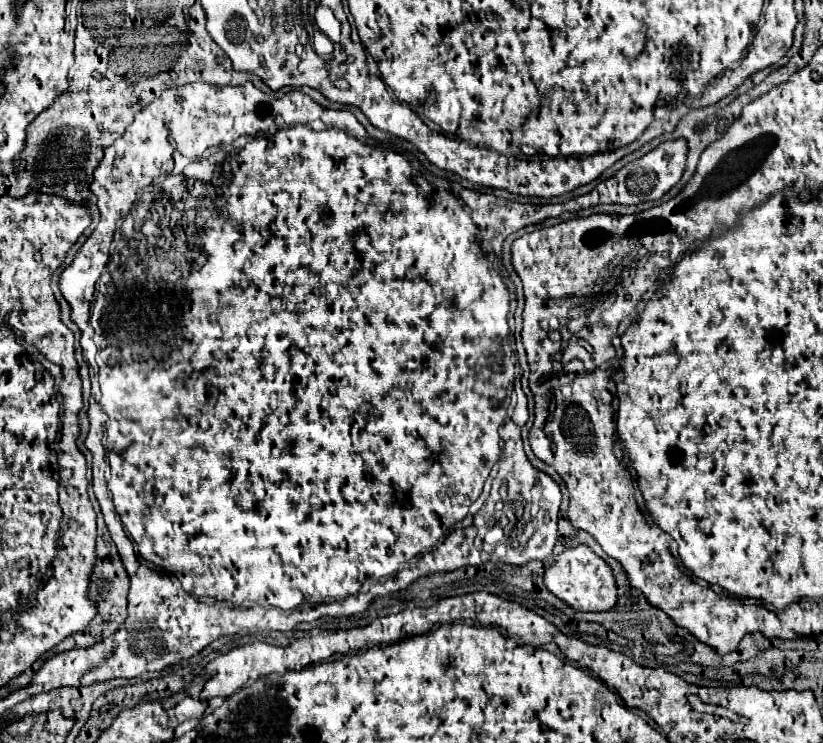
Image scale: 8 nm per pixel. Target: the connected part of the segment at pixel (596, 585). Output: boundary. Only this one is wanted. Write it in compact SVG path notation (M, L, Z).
M576 546L558 554L554 564L544 574L544 584L556 598L564 600L574 610L604 612L610 610L618 600L618 586L610 566L602 558L598 558L588 546Z

